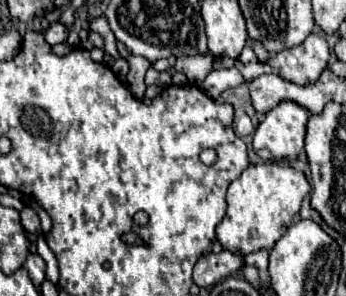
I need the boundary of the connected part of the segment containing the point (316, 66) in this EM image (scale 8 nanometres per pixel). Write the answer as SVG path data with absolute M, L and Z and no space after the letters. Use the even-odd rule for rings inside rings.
M310 33L306 41L300 43L298 47L280 51L272 63L280 69L284 79L296 85L308 85L320 77L320 73L328 65L328 59L330 59L330 47L324 35Z

